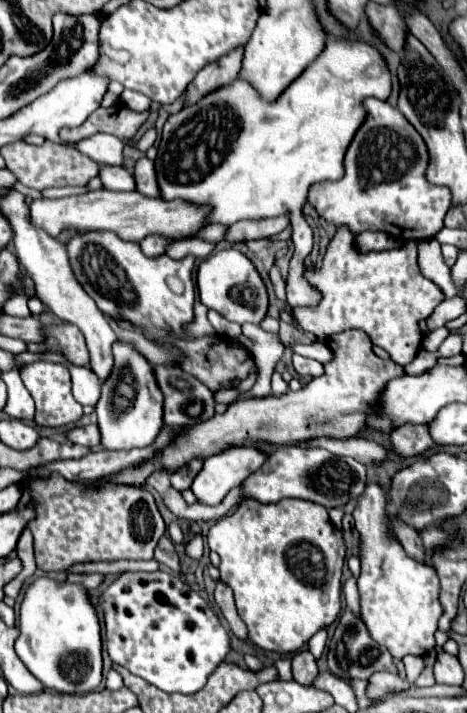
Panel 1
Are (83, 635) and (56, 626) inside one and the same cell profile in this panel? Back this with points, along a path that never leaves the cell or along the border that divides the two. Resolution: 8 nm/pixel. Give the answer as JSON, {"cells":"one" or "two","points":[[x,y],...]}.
{"cells":"one","points":[[69,631]]}

